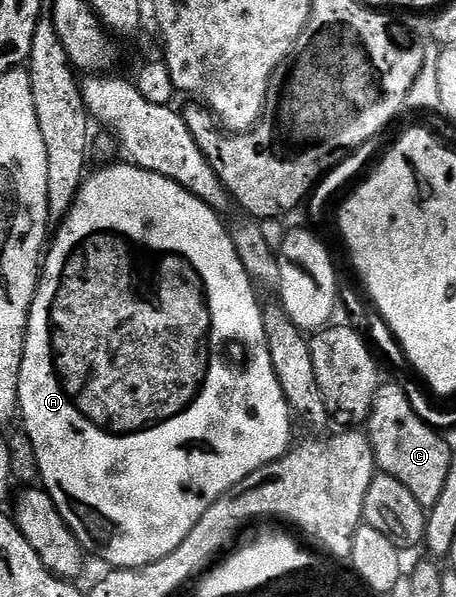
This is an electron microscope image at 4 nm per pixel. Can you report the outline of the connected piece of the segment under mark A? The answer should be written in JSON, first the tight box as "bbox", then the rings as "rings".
{"bbox":[17,162,294,569],"rings":[[[124,162],[117,163],[114,167],[105,167],[102,171],[95,172],[94,175],[92,172],[84,180],[69,214],[56,228],[57,236],[54,239],[52,236],[51,242],[48,244],[47,254],[43,259],[43,270],[39,275],[37,293],[33,297],[33,304],[29,310],[29,324],[25,326],[25,352],[21,362],[19,389],[17,390],[19,415],[25,418],[23,430],[31,437],[31,445],[35,445],[35,457],[39,457],[39,479],[44,490],[48,491],[49,496],[53,498],[59,513],[63,513],[63,521],[67,521],[67,525],[77,534],[77,539],[86,552],[93,554],[94,551],[103,562],[110,563],[108,566],[113,569],[142,567],[148,563],[157,563],[163,557],[167,557],[167,553],[179,549],[179,545],[183,545],[187,533],[191,533],[191,529],[195,529],[199,517],[203,517],[203,513],[207,513],[207,509],[211,509],[211,505],[215,505],[215,501],[219,501],[219,497],[223,497],[231,488],[239,485],[239,481],[251,477],[251,473],[255,473],[255,469],[259,469],[265,463],[275,462],[276,459],[281,458],[286,451],[290,450],[291,442],[289,443],[289,438],[293,435],[294,423],[291,418],[289,403],[283,397],[283,389],[279,385],[279,377],[275,373],[275,365],[271,361],[269,342],[265,332],[263,303],[257,300],[255,292],[249,291],[251,280],[243,261],[238,260],[239,253],[235,253],[230,228],[228,226],[225,228],[221,224],[220,217],[222,216],[216,210],[205,204],[200,197],[190,193],[187,188],[180,187],[175,181],[160,176],[157,172],[145,171],[132,162]]]}

